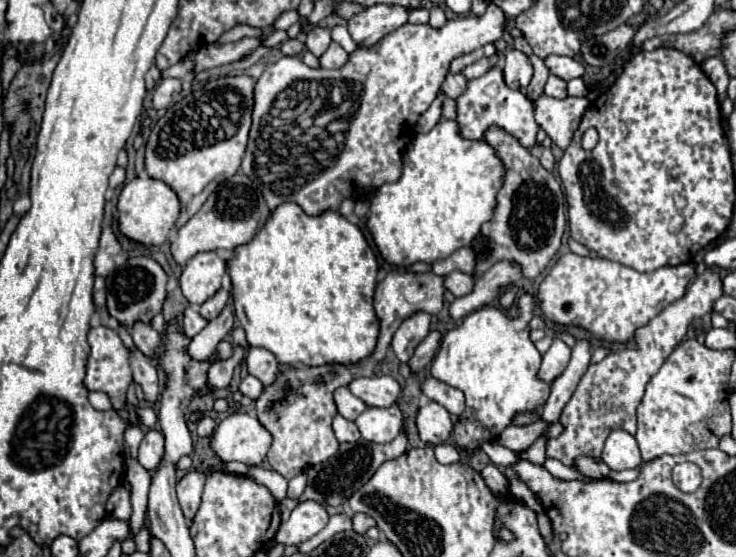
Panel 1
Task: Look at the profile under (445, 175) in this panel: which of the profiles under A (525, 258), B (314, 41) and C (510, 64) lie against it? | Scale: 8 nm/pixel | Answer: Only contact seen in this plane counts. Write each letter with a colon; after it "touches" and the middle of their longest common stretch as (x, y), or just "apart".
A: touches (501, 184)
B: apart
C: apart

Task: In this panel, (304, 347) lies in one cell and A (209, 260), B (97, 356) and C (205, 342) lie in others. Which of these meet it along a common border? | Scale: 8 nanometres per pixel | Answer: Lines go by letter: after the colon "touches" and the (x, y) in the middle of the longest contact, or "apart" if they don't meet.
A: touches (227, 267)
B: apart
C: touches (234, 313)

